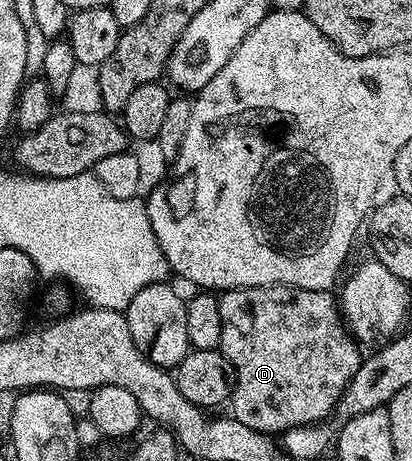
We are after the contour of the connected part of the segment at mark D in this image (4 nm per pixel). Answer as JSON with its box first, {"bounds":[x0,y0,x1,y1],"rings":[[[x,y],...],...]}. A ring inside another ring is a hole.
{"bounds":[219,285,363,435],"rings":[[[256,285],[246,289],[227,289],[219,297],[219,319],[223,319],[223,335],[219,348],[233,368],[233,396],[231,398],[233,409],[231,409],[231,416],[239,419],[239,423],[244,423],[245,426],[260,433],[280,435],[286,433],[288,429],[324,422],[328,418],[325,416],[328,413],[330,416],[336,410],[343,391],[351,383],[355,371],[359,371],[363,360],[362,346],[345,328],[338,298],[329,291],[307,291],[306,289],[296,289],[290,285]]]}

